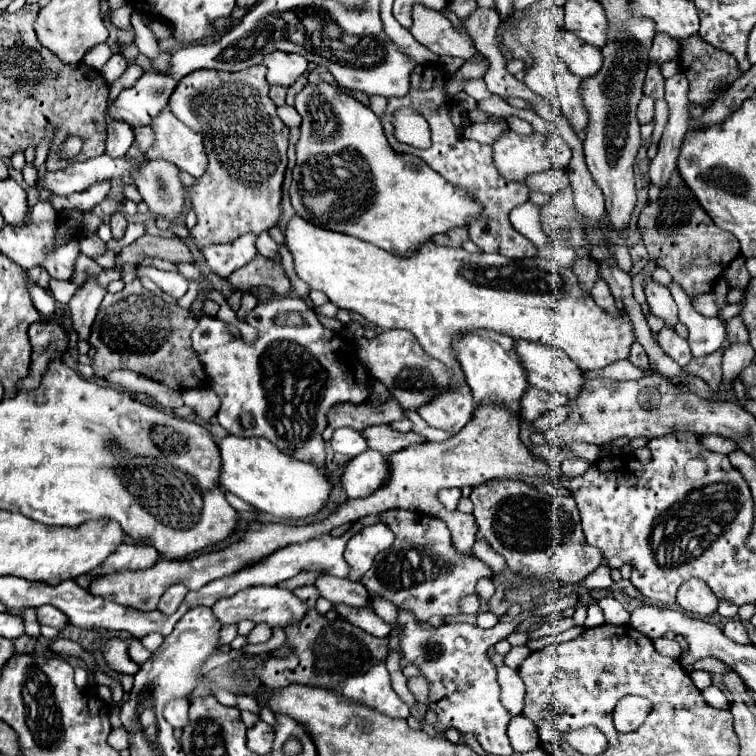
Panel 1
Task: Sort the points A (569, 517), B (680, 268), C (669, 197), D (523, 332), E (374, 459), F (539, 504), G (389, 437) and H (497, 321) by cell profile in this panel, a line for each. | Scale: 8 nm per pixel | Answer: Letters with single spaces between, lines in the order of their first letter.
A F
B C
D H
E
G

